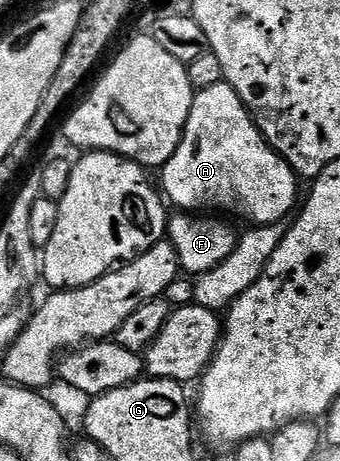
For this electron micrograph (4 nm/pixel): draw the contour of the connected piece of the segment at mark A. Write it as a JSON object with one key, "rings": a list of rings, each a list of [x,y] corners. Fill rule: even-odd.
{"rings":[[[224,81],[196,93],[181,144],[161,174],[161,190],[172,207],[183,212],[232,210],[256,226],[283,222],[301,185],[295,169],[263,139],[237,92]]]}

